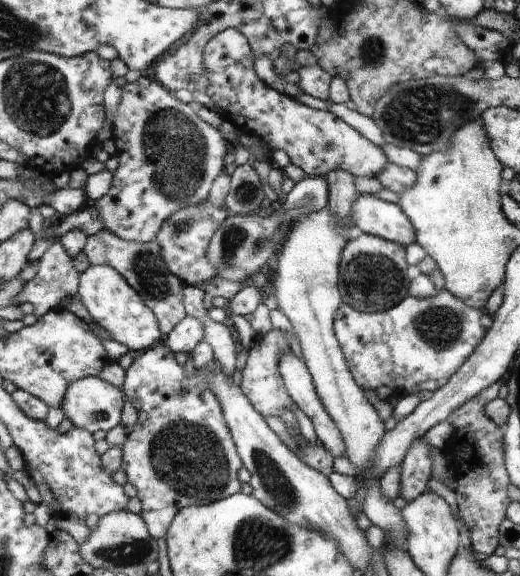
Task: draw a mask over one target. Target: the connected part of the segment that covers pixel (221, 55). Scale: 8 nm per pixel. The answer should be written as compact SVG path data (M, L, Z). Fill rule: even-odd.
M225 28L221 33L213 36L213 39L206 43L203 51L203 67L207 73L207 81L209 87L205 94L209 96L221 109L224 109L223 116L236 125L240 133L246 133L247 115L249 117L249 131L251 135L255 135L262 139L266 144L265 147L272 153L277 149L285 151L290 163L294 163L297 167L301 167L307 176L326 176L331 171L347 171L349 175L355 177L373 177L379 175L381 171L388 166L390 161L385 152L377 147L376 144L365 139L355 128L349 127L348 123L339 119L333 112L325 110L317 110L308 107L302 103L293 101L293 97L281 93L277 93L275 88L267 87L265 82L257 77L255 68L255 59L248 38L235 28Z

